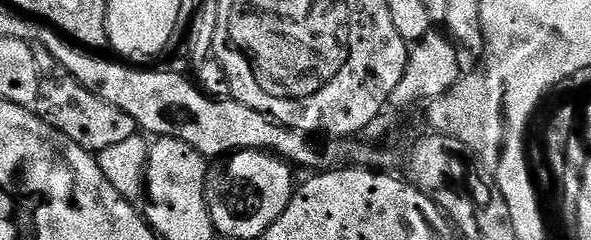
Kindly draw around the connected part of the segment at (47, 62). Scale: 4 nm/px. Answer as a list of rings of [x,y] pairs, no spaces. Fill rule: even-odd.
[[[43,46],[34,48],[39,66],[39,96],[33,111],[48,127],[54,129],[67,143],[75,143],[83,151],[98,153],[109,149],[109,145],[121,145],[137,133],[136,121],[129,113],[107,104],[98,95],[83,88]]]

